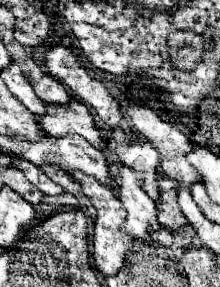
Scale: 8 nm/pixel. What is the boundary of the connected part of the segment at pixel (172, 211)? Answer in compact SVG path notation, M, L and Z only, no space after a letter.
M160 177L158 179L158 189L160 189L160 201L156 201L156 211L158 211L158 223L170 231L178 231L188 225L184 215L178 209L178 193L176 187L172 185L172 179Z

